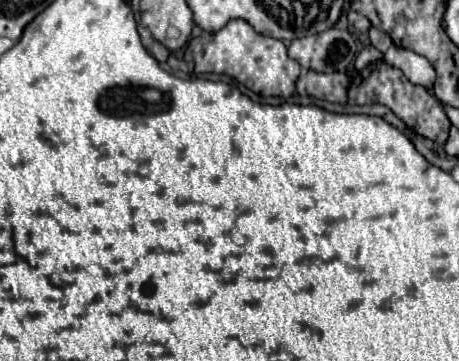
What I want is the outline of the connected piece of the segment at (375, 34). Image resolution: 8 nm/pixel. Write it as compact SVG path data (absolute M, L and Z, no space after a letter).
M369 28L369 38L371 38L371 44L375 46L375 48L379 48L381 52L385 52L389 46L393 46L393 42L391 42L391 36L387 36L387 32L381 32L381 30L377 30L377 28Z

